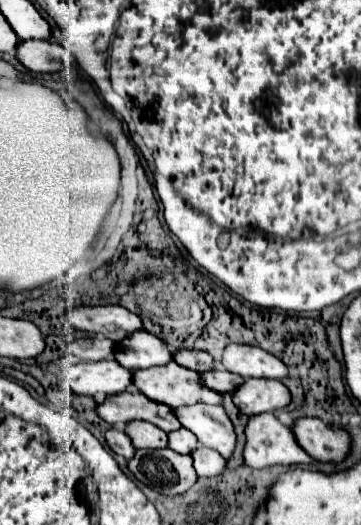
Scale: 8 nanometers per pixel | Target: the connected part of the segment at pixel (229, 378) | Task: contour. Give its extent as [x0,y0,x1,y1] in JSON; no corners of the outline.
[201,366,243,392]

